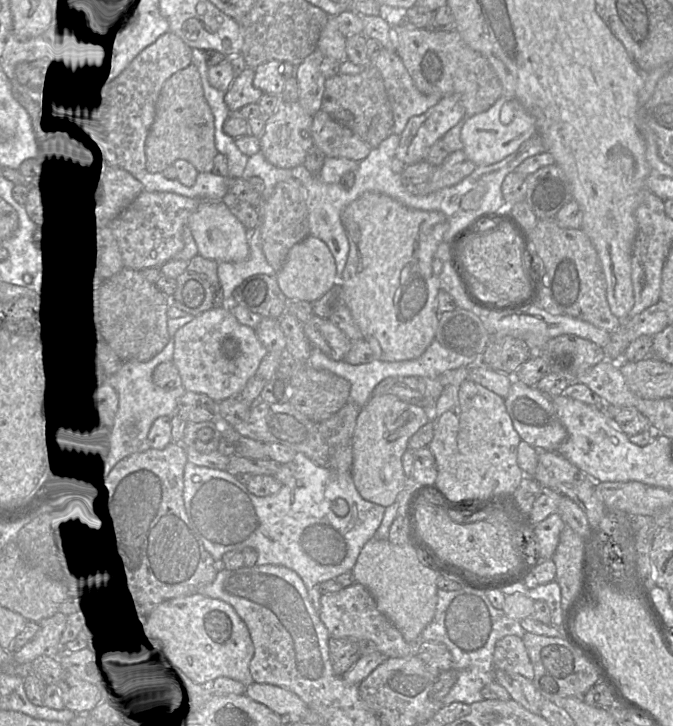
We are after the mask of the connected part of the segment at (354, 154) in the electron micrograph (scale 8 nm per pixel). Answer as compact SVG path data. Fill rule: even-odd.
M321 109L313 116L312 138L313 144L327 157L347 158L360 162L372 149L349 128L336 122Z

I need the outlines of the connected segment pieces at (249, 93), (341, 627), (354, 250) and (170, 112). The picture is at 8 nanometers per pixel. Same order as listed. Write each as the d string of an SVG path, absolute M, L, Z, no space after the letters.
M247 67L234 76L229 88L224 92L224 103L230 112L238 110L249 103L257 103L263 92L254 87L255 69Z
M358 582L336 592L321 594L319 617L328 629L330 637L356 641L371 640L375 643L377 651L386 658L417 655L418 643L409 644L405 641L401 632L379 611L368 589Z
M365 192L341 211L340 219L349 241L341 277L344 304L350 309L363 339L370 344L375 359L396 362L419 358L433 342L438 325L435 299L439 292L439 279L433 273L432 262L449 228L446 215L440 211L406 207L382 193Z
M191 63L173 73L162 85L155 103L154 120L145 139L145 169L161 173L176 159L184 159L198 172L211 172L217 152L213 115L204 97L199 71Z

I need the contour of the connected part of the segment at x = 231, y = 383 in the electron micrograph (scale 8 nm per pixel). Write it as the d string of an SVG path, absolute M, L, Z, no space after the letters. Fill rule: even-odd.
M218 307L194 316L176 331L172 361L186 392L203 393L217 402L239 396L267 352L253 328L240 323L229 307Z

